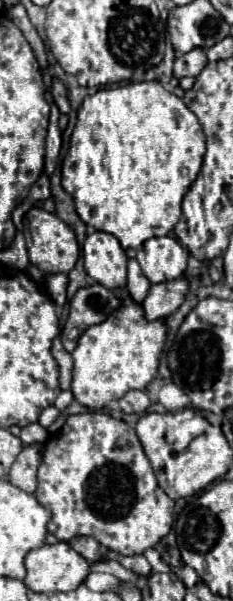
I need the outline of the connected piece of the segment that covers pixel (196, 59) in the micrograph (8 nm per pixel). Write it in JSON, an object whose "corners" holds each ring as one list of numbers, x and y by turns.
{"corners":[[195,48,187,54,181,54,175,58,175,64,173,64,173,74,175,78,185,78,185,76,197,76,207,64,207,56,203,50]]}

